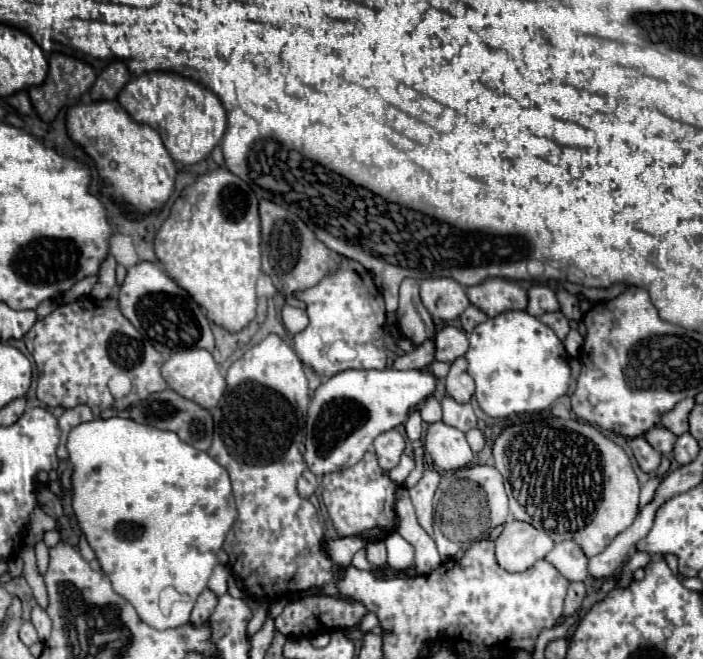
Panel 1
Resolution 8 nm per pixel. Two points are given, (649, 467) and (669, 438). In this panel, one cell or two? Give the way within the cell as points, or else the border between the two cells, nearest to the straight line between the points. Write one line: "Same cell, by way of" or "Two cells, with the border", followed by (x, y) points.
Two cells, with the border (644, 436), (645, 439), (649, 442), (649, 445), (657, 449), (659, 453), (662, 453), (662, 456)

